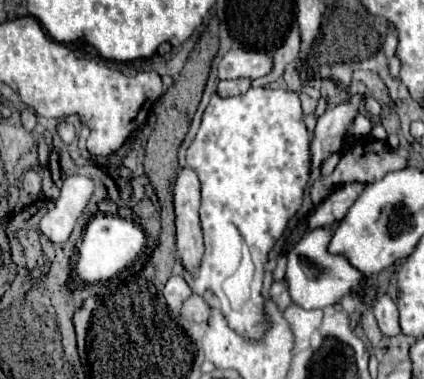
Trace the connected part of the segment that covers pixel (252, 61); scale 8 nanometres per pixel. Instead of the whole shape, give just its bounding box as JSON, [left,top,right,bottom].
[219,48,273,80]

